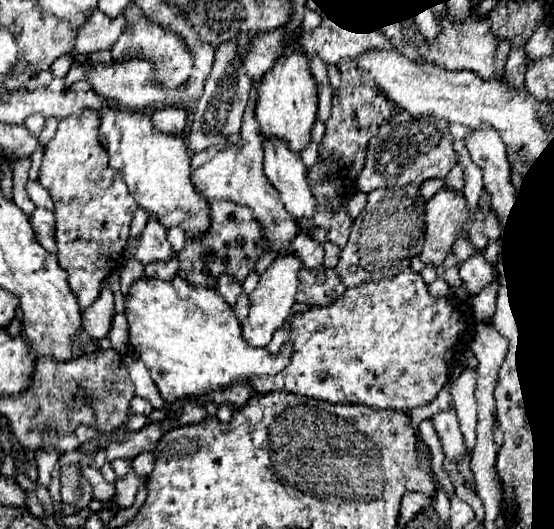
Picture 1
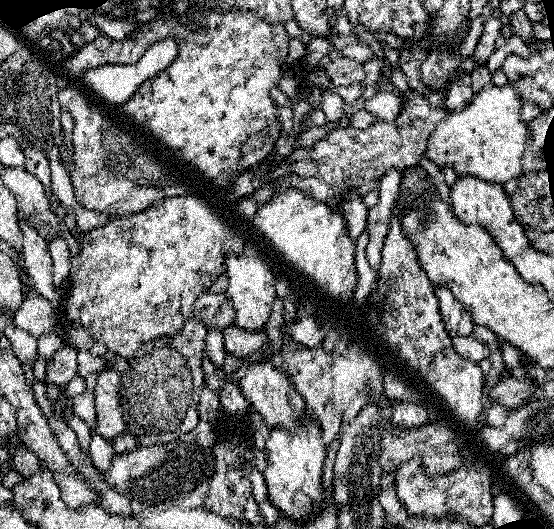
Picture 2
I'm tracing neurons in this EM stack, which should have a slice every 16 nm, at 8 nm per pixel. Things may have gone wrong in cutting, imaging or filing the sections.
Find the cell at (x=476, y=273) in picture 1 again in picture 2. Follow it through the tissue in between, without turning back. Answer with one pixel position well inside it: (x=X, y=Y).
(x=61, y=370)

